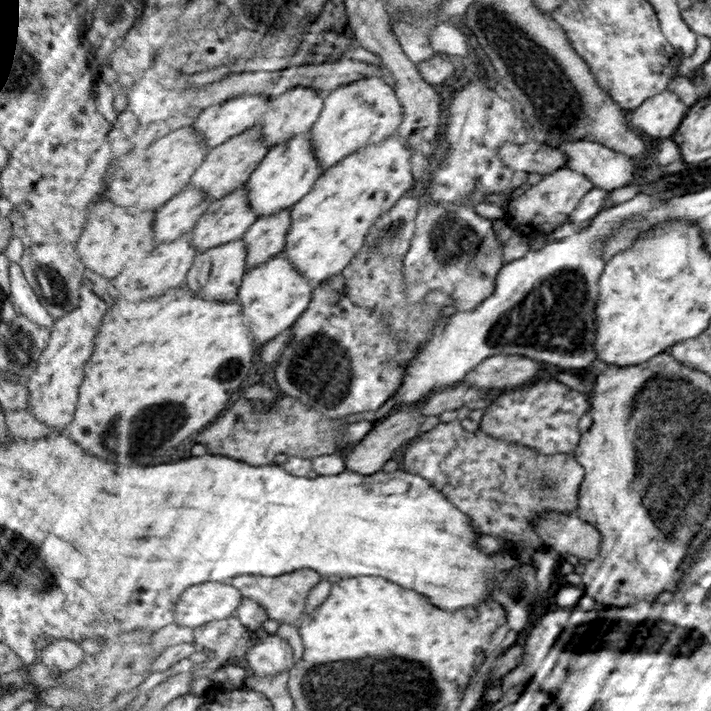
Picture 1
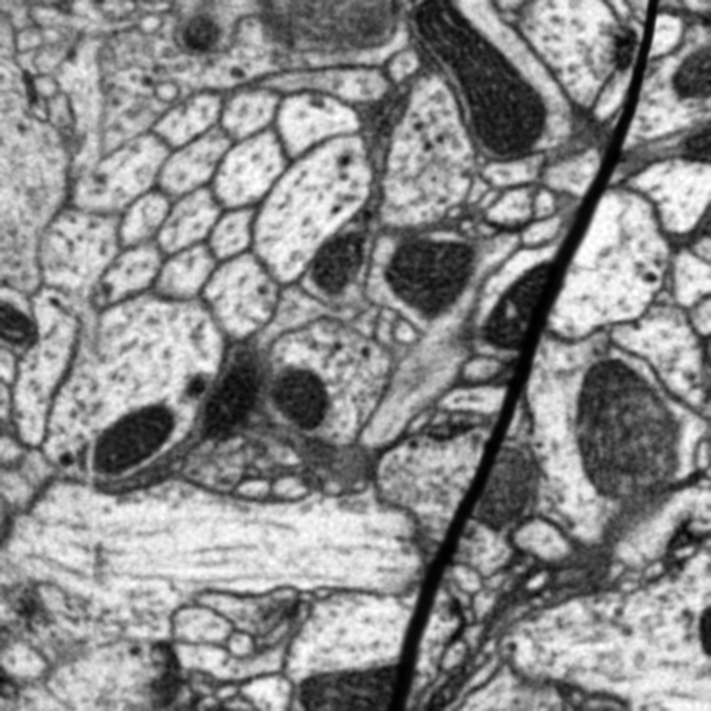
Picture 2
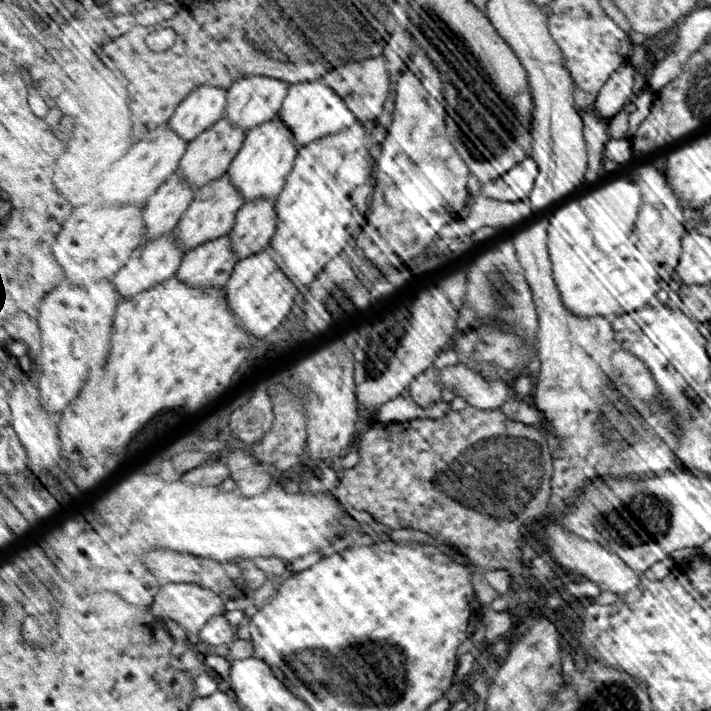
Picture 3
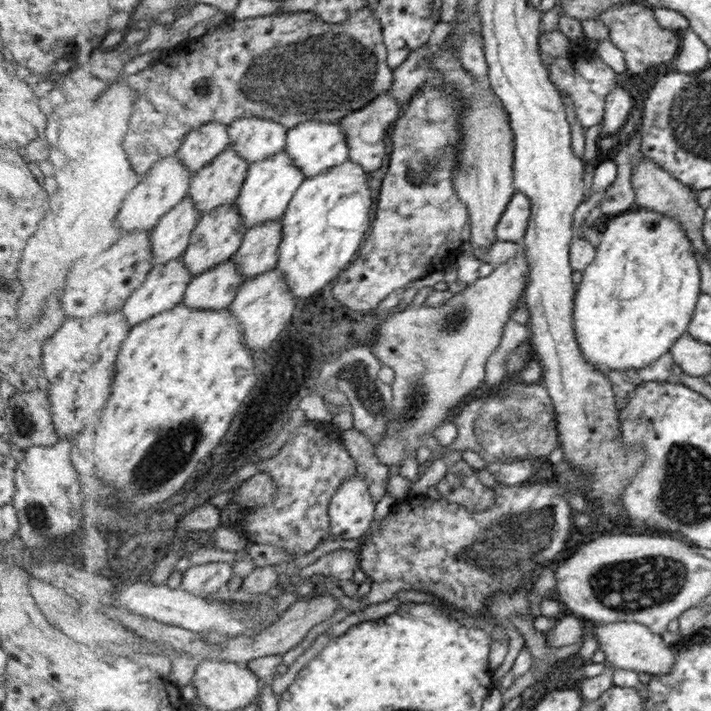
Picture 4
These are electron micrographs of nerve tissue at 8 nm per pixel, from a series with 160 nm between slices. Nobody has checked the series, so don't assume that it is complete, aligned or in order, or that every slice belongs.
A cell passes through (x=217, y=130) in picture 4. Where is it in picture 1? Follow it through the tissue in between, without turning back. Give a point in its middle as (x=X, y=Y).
(x=217, y=124)

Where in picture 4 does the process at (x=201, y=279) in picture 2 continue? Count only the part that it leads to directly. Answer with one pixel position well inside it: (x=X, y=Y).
(x=217, y=290)

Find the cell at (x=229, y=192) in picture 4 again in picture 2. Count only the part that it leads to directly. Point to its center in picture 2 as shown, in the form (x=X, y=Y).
(x=196, y=166)

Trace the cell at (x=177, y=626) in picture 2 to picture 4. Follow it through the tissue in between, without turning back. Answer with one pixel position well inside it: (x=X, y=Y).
(x=223, y=687)

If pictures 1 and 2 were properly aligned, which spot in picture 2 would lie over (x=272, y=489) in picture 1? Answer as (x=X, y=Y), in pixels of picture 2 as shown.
(x=247, y=508)

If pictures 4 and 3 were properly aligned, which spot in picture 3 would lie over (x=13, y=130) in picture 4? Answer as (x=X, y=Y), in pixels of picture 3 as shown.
(x=17, y=77)

